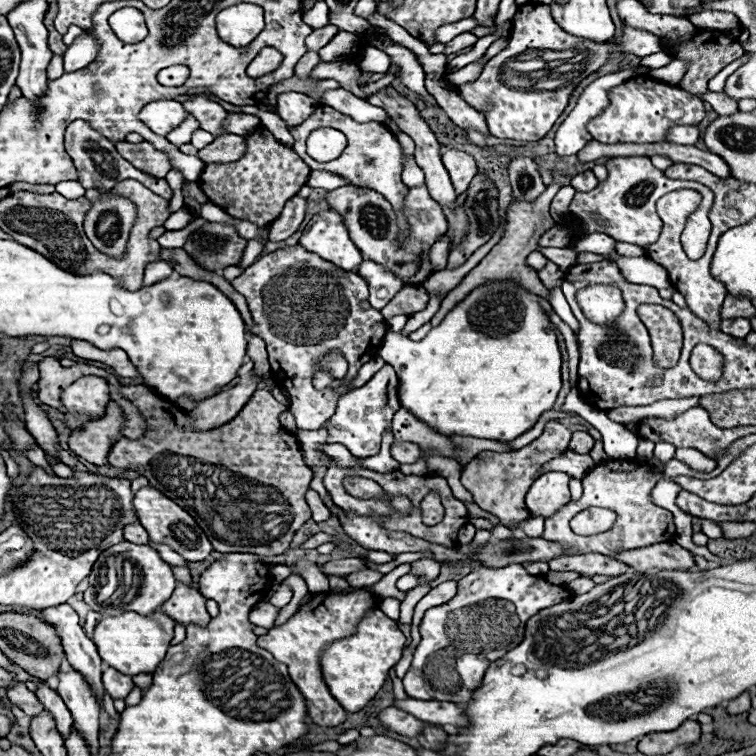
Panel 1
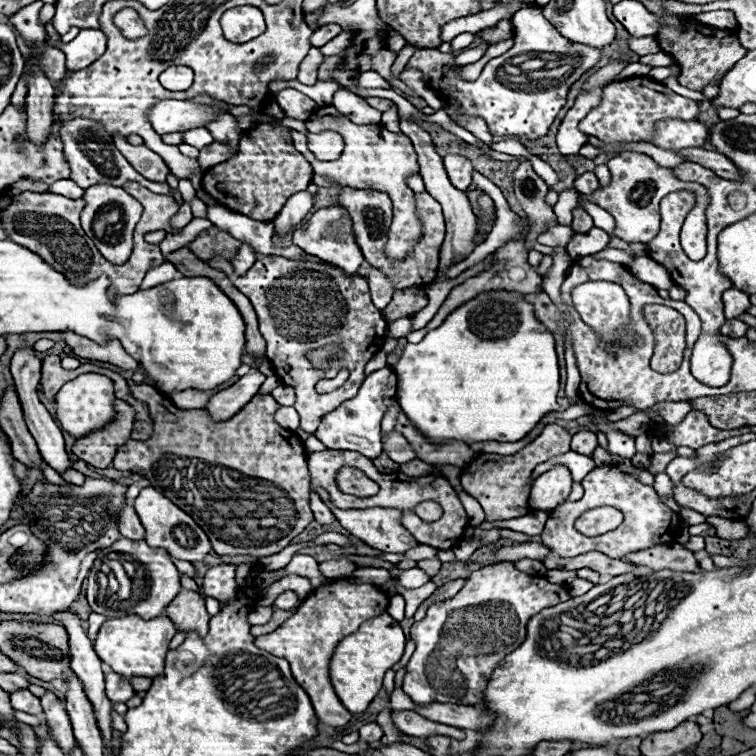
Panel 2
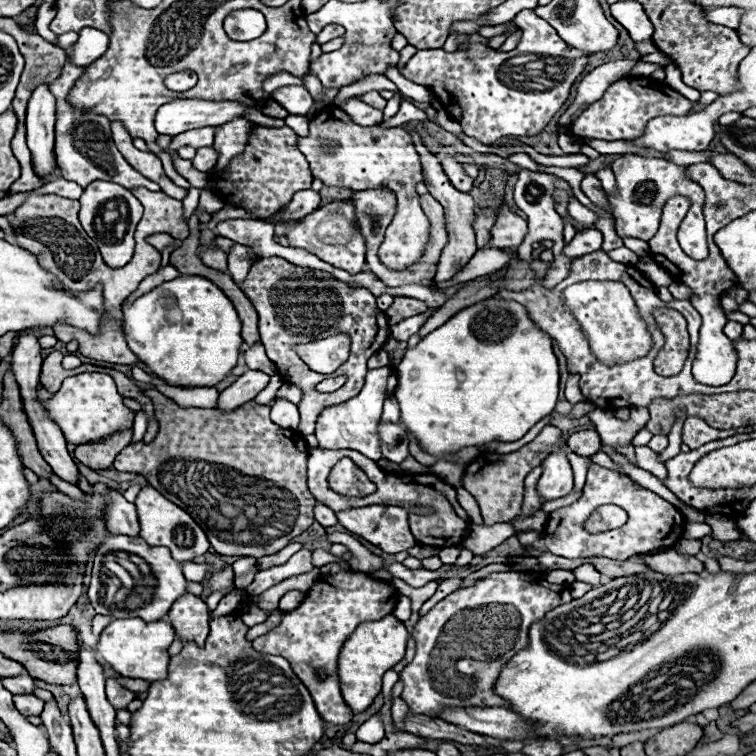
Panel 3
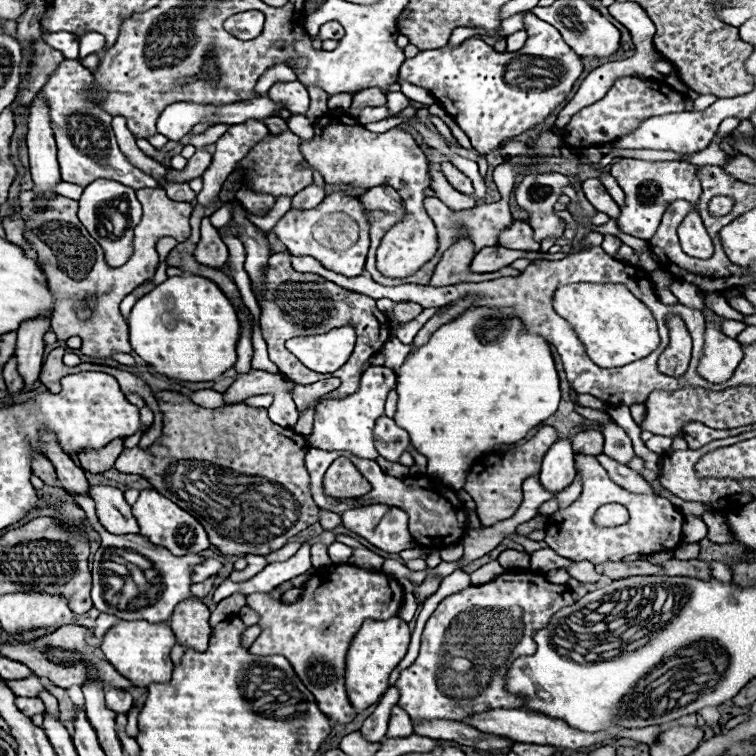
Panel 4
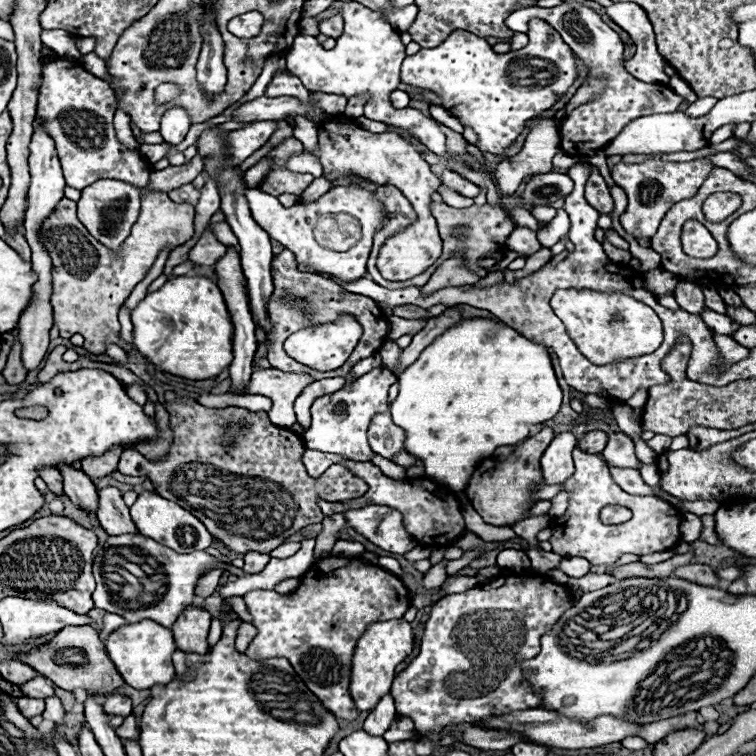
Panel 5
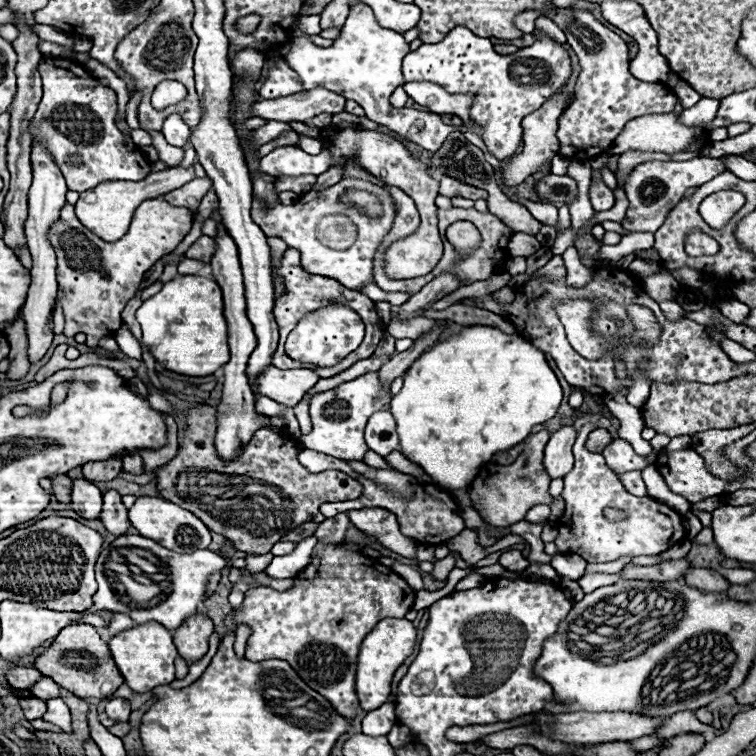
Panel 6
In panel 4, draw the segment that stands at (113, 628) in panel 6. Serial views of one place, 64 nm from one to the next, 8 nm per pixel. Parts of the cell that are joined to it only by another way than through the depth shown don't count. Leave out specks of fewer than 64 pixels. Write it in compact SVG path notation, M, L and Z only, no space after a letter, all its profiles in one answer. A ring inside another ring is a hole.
M100 614L100 616L96 618L94 636L96 636L96 638L102 638L102 636L104 636L104 632L106 632L112 624L116 624L116 622L118 622L118 618L116 618L116 616L110 616L110 614Z

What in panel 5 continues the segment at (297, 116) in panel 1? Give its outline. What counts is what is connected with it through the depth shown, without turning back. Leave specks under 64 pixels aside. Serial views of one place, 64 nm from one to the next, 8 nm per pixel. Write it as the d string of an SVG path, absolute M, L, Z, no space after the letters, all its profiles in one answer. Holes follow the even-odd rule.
M286 72L286 74L276 74L274 76L274 80L266 88L266 96L292 96L292 98L298 98L298 100L306 102L310 98L310 92L302 86L300 78Z

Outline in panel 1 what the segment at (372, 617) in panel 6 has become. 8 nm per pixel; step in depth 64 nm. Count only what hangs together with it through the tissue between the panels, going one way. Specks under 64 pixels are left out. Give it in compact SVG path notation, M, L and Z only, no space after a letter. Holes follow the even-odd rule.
M356 590L350 594L338 594L338 592L324 592L316 594L306 606L302 606L286 624L270 628L266 636L258 638L258 644L268 650L276 660L284 662L288 666L290 678L304 696L306 702L306 714L308 718L318 726L338 726L346 720L344 708L330 696L322 674L320 674L320 652L334 640L346 638L352 630L356 630L356 624L360 618L370 612L372 608L378 608L380 600L378 596Z

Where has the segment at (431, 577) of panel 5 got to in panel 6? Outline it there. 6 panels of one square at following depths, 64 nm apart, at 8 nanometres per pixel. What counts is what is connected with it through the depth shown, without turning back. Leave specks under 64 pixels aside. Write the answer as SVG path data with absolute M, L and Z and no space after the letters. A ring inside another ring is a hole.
M448 554L448 556L446 556L444 560L440 560L440 562L434 562L434 570L432 570L434 580L446 580L448 574L450 574L450 570L454 568L454 562L456 562L456 558L454 558L452 554Z

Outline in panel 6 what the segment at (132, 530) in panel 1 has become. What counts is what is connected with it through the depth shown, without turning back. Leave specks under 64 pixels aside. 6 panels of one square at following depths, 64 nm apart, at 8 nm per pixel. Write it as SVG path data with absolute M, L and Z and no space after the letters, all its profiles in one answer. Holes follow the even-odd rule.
M108 490L102 494L102 498L104 498L104 506L100 512L102 524L114 536L126 534L130 528L130 520L128 520L128 508L122 504L120 494L116 490Z

